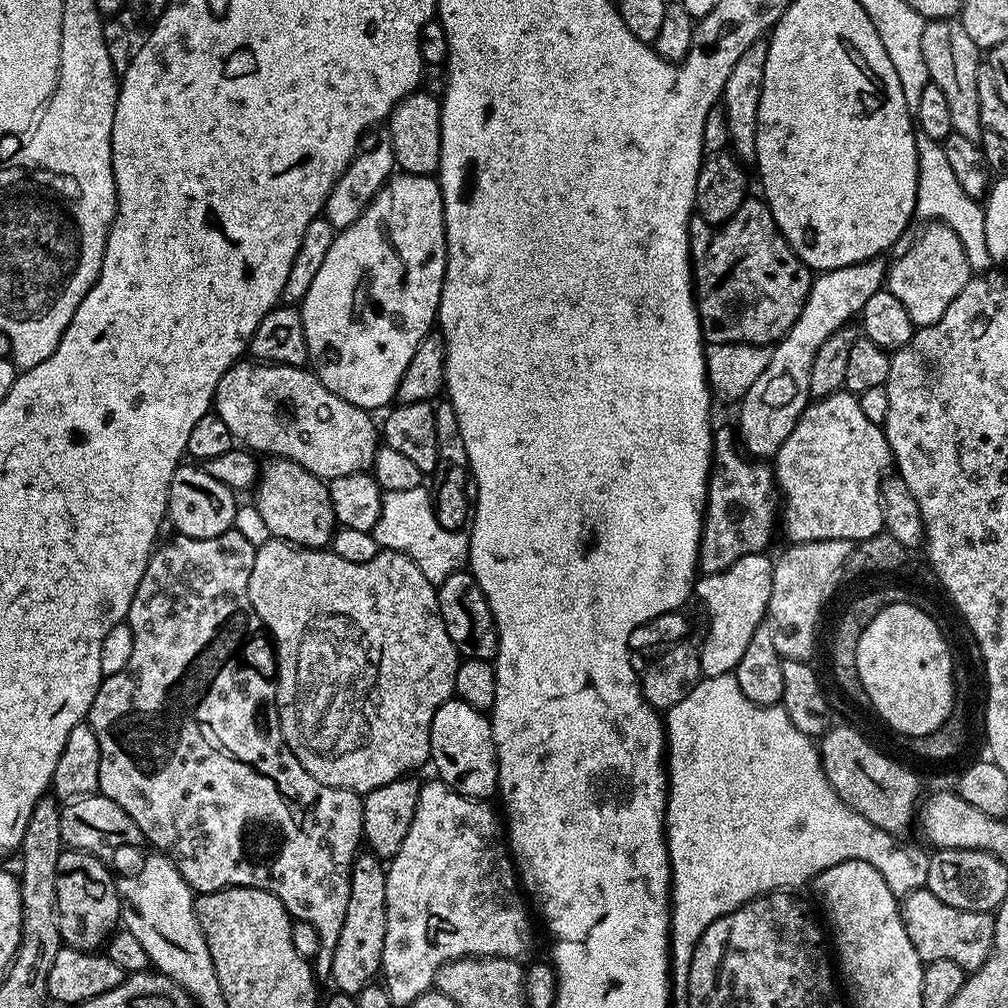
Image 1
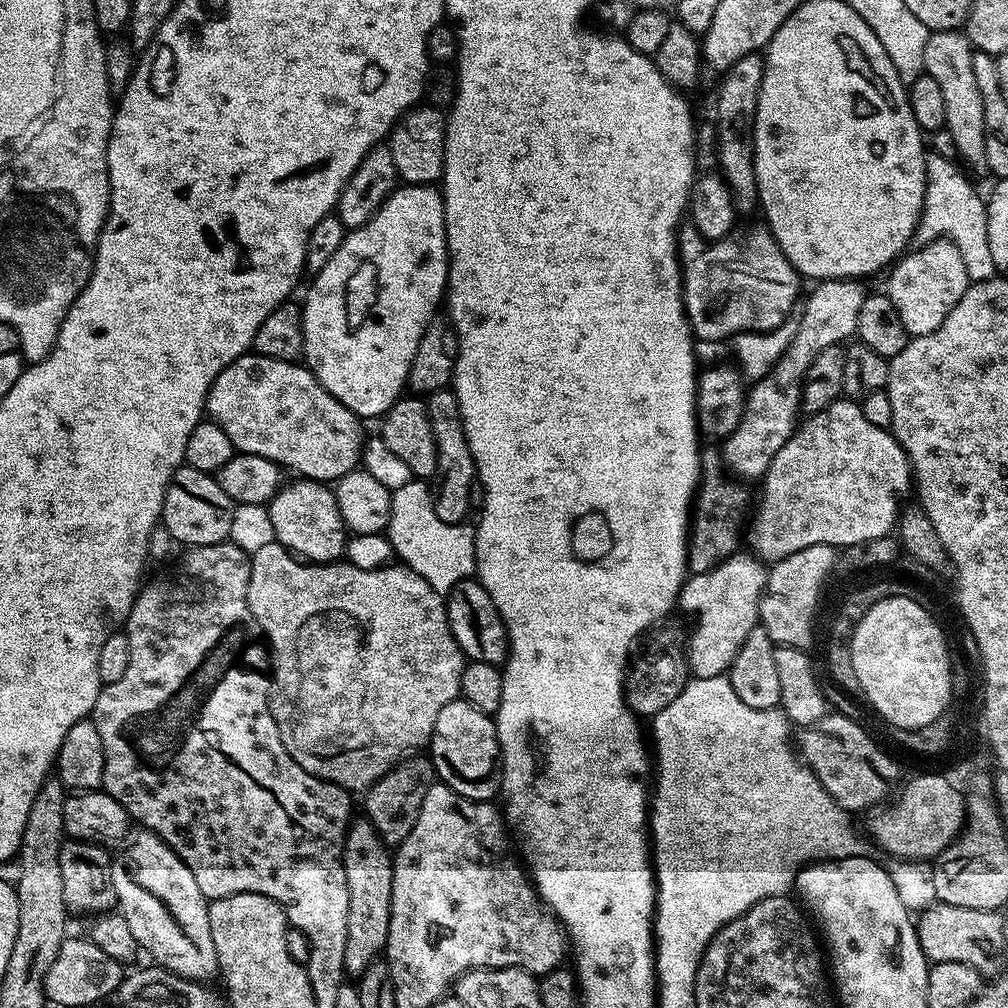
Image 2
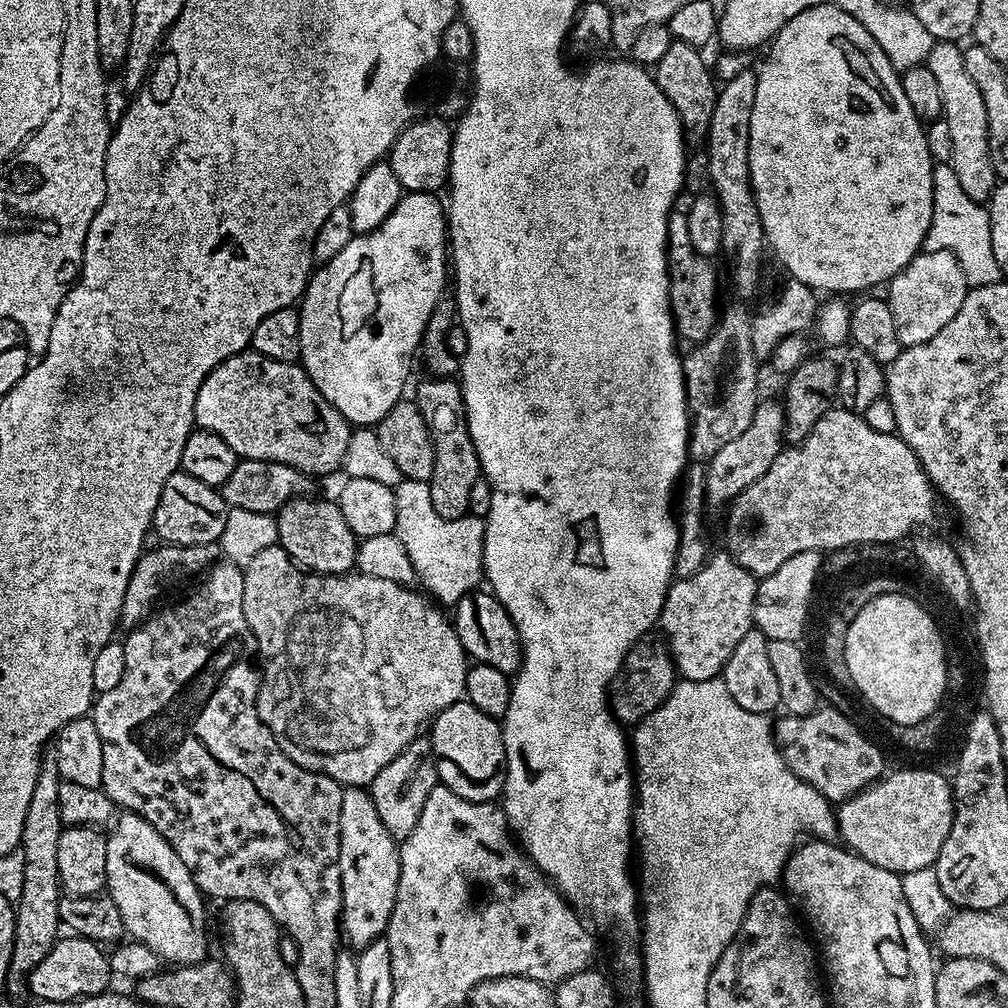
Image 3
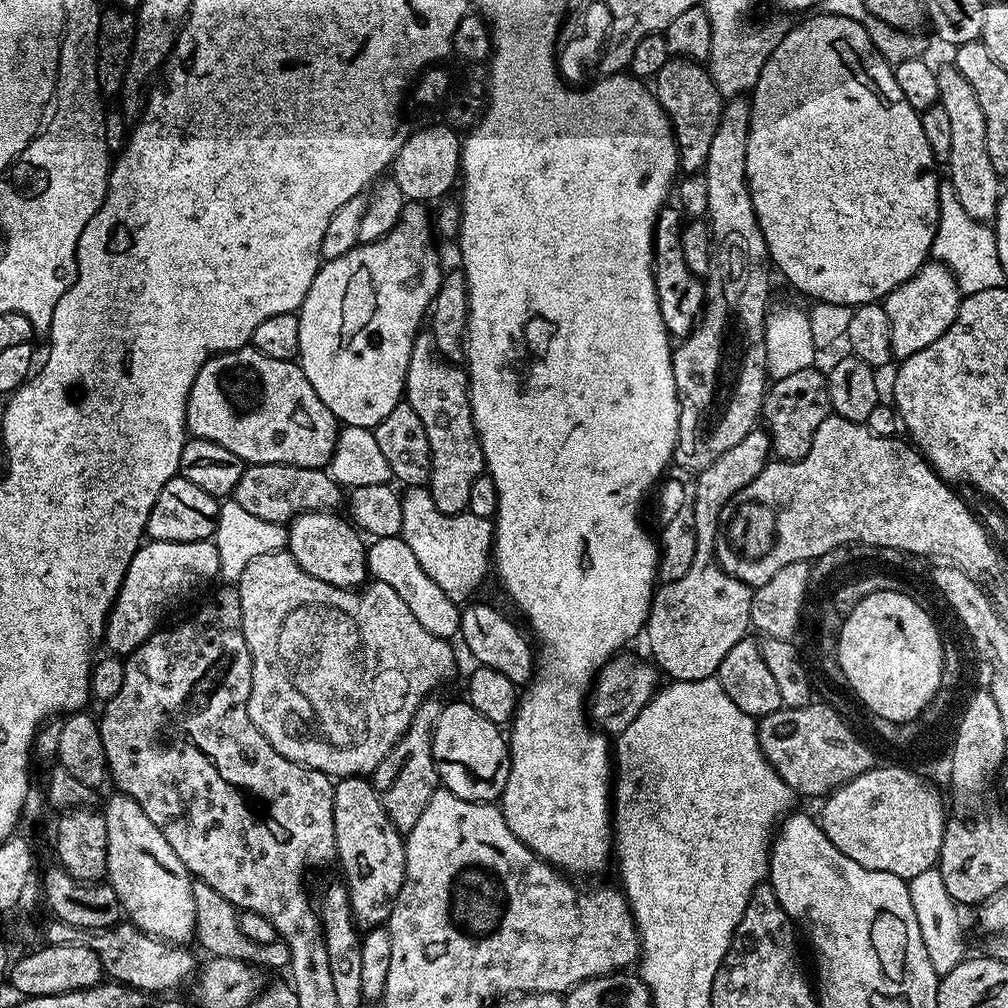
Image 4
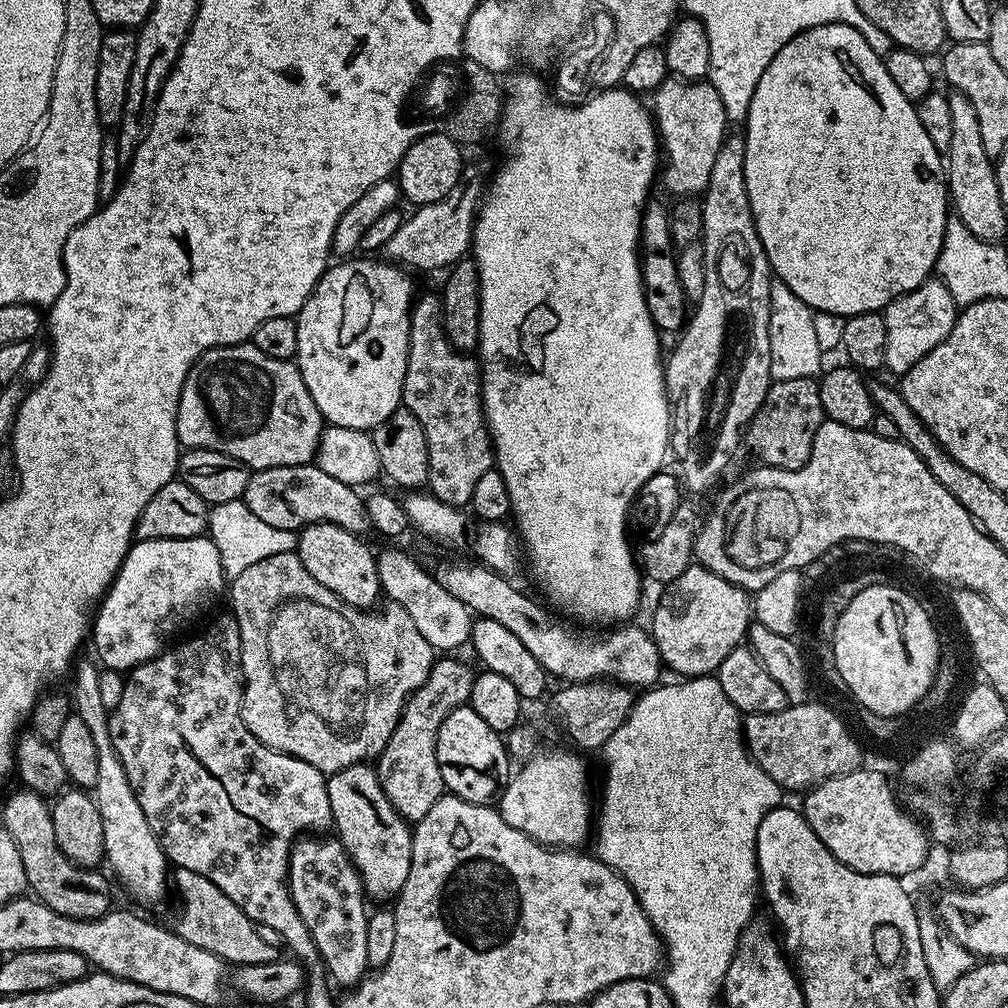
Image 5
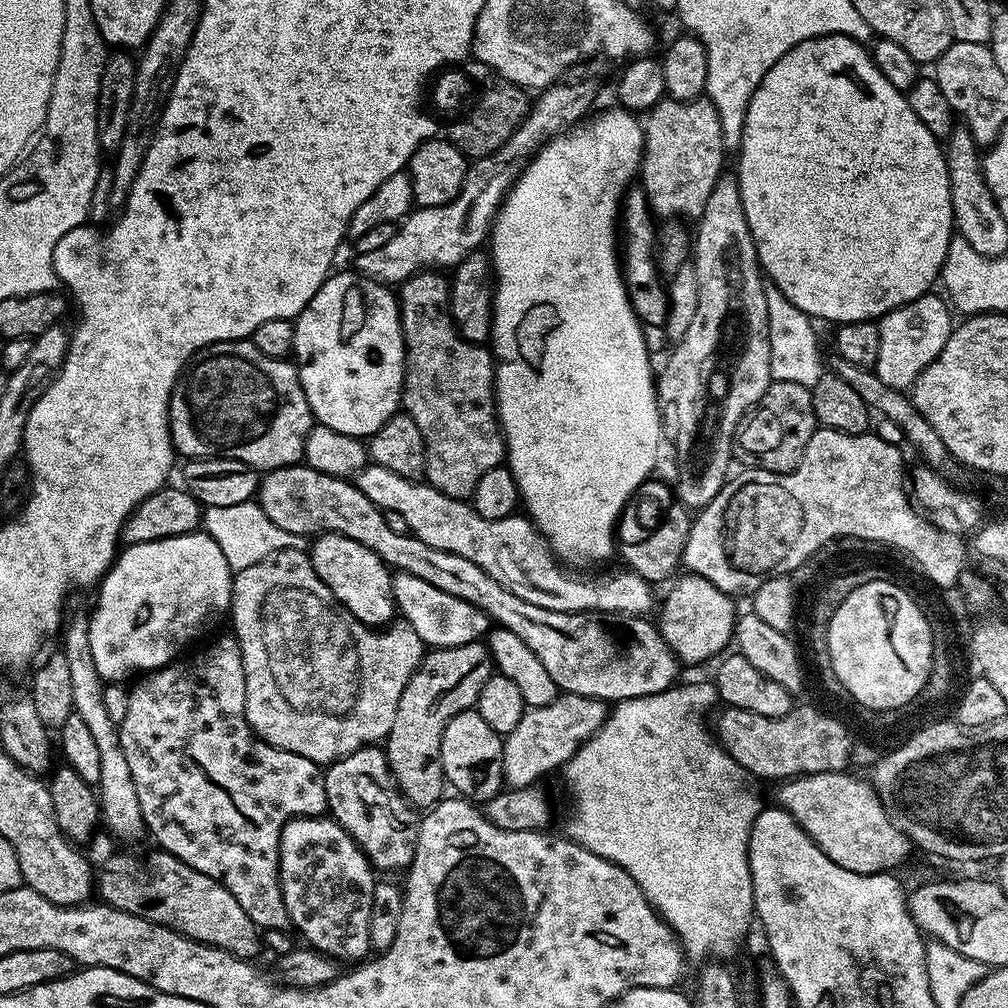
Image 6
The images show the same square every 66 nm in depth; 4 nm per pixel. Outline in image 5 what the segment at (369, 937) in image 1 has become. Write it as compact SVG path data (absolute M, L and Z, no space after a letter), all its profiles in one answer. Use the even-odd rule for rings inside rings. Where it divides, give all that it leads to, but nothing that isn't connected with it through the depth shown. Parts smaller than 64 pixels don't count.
M371 763L346 766L346 770L331 773L327 777L327 781L334 832L362 878L365 897L369 901L384 902L387 901L384 900L387 896L389 898L399 896L402 886L406 882L406 874L410 874L410 862L412 861L413 829L410 827L409 821L403 820L398 814L398 810L394 810L394 806L390 806L390 798L386 798L375 767Z

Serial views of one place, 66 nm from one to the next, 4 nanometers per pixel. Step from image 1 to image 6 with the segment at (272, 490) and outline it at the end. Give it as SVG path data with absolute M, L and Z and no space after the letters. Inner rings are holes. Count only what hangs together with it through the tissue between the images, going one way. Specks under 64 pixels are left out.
M325 532L311 541L310 555L314 574L326 582L330 594L338 598L356 620L369 626L387 626L393 623L397 615L394 594L392 593L392 577L387 564L374 550L362 546L362 542L354 542L354 538L346 538L337 532Z

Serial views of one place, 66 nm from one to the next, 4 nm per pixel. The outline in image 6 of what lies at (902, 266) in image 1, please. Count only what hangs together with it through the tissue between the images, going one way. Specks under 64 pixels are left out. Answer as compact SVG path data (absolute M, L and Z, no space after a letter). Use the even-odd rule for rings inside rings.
M919 296L914 298L914 302L890 310L880 317L878 323L882 346L878 348L878 362L874 371L882 382L886 382L886 386L911 389L918 374L922 374L922 370L926 370L926 366L930 366L930 362L942 354L942 346L946 346L954 327L954 312L949 301L940 296Z

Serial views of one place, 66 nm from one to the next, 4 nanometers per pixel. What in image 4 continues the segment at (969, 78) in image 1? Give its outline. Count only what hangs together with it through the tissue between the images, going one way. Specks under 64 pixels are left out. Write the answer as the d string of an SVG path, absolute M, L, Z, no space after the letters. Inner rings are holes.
M954 66L940 68L937 71L938 94L942 110L950 117L951 145L950 158L946 161L947 183L954 186L954 194L958 194L958 202L962 202L966 214L981 222L992 222L996 219L998 202L1002 195L1000 189L1001 173L994 170L990 163L990 154L986 150L986 118L982 114L982 106L970 82L962 78L962 74Z

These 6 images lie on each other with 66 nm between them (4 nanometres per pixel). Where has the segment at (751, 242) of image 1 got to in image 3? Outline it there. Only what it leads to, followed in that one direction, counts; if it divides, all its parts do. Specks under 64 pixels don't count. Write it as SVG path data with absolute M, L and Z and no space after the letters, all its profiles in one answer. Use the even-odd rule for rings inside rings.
M673 210L668 214L668 298L672 311L672 322L676 326L677 337L689 340L689 345L701 344L718 319L716 308L716 268L709 257L698 254L690 246L690 234L686 230L686 215Z

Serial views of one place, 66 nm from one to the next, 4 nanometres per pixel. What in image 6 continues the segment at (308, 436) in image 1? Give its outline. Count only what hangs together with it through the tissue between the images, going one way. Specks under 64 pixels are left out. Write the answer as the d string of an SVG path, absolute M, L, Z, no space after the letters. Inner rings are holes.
M251 339L227 340L197 352L181 372L168 407L168 425L173 449L179 455L181 452L181 457L189 460L230 458L257 470L271 470L289 468L291 464L303 461L304 443L314 425L314 417L306 402L295 363L262 354Z

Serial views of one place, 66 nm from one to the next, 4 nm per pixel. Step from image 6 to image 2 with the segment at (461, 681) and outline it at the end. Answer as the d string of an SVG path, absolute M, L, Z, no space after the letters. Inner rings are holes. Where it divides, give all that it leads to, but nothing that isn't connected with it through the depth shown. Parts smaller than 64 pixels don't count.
M412 754L396 764L382 778L378 778L363 793L366 818L378 830L378 834L389 846L399 846L406 842L414 822L418 822L418 810L426 799L426 790L434 783L432 761L427 755Z

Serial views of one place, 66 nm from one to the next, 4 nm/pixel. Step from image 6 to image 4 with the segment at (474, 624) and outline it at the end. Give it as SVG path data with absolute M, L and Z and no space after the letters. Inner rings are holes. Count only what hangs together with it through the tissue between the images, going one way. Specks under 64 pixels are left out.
M400 535L378 537L371 543L366 548L369 577L394 586L394 594L398 594L398 598L402 598L402 602L410 606L410 614L414 614L414 618L418 618L418 622L430 634L445 638L455 637L460 630L461 613L457 601L446 595L438 586L438 582L434 582L434 578L430 578L430 574L426 574L422 566L418 566L418 558L414 558L404 539Z

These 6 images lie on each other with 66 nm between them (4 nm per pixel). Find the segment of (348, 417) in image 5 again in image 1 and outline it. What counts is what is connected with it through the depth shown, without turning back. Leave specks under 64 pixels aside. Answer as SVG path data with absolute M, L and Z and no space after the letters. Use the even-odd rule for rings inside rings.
M392 175L354 223L337 231L318 275L299 305L311 367L331 392L365 410L384 410L395 401L398 382L402 382L410 358L437 323L447 261L444 199L435 175Z

